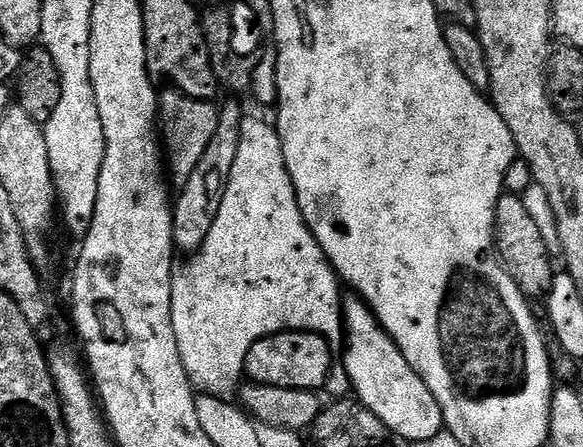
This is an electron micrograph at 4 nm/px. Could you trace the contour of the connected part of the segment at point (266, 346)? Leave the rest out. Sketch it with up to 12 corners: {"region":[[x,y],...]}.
{"region":[[320,334],[257,340],[246,377],[322,391],[333,347]]}

